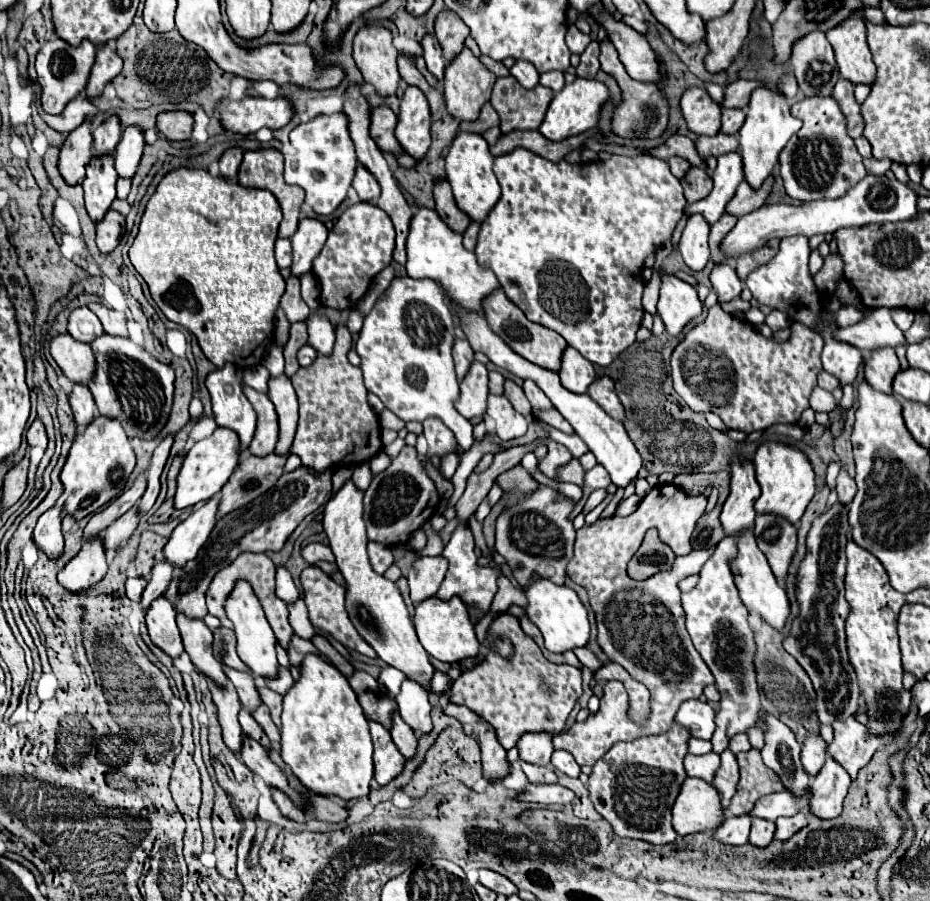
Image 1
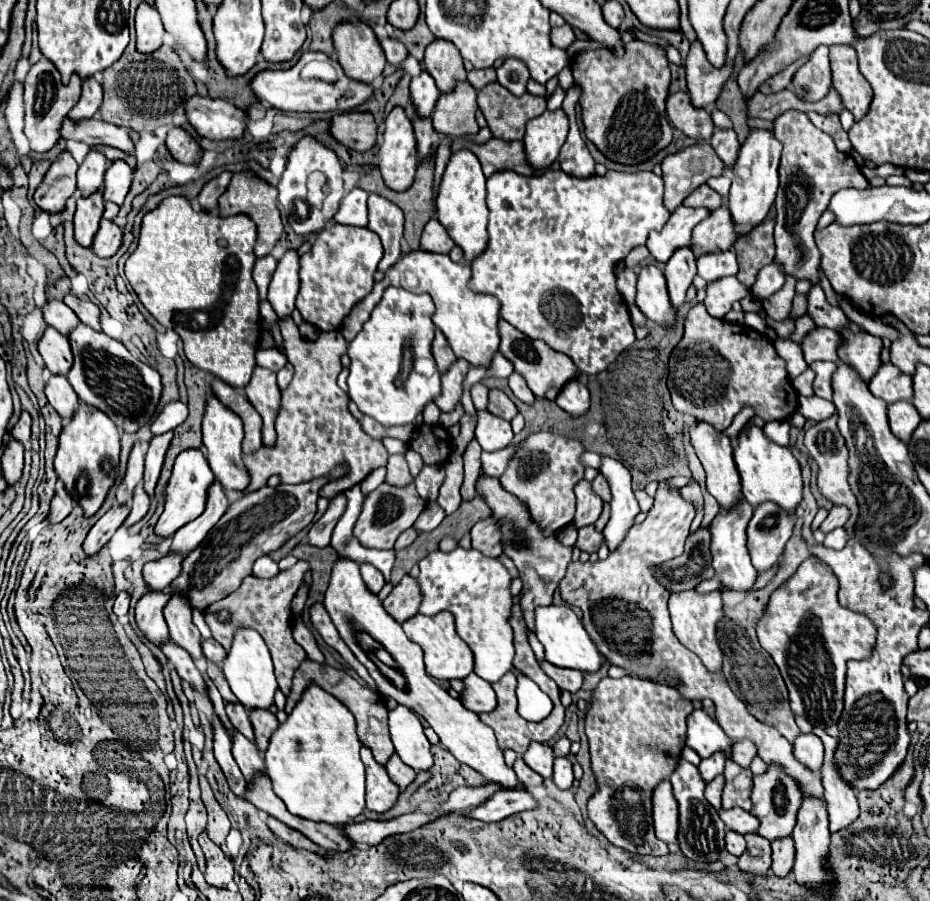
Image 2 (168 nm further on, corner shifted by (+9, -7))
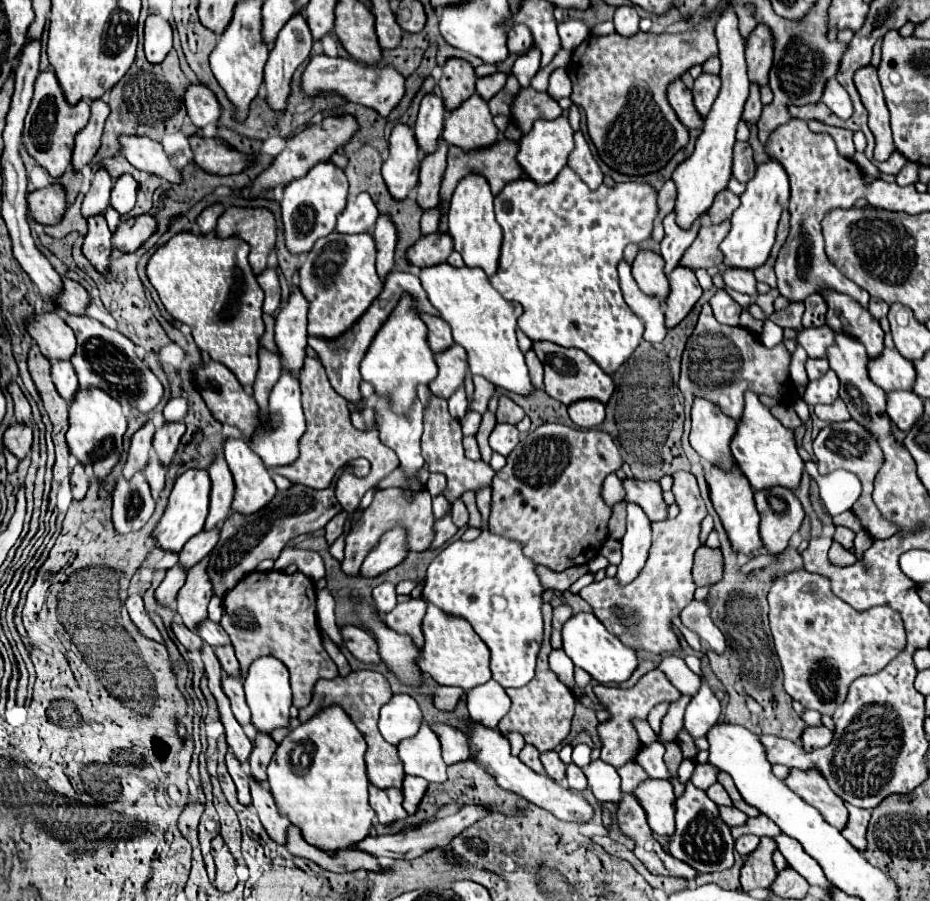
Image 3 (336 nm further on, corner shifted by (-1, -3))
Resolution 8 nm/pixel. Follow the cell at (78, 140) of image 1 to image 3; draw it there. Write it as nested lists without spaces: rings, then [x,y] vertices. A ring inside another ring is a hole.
[[[58,183],[38,189],[38,191],[30,193],[28,205],[30,205],[30,215],[38,223],[56,225],[56,223],[60,223],[60,219],[66,213],[66,205],[68,205],[66,189]]]

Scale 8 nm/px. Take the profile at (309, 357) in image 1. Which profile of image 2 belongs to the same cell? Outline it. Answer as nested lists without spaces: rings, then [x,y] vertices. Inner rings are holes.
[[[286,363],[286,365],[278,371],[278,387],[280,387],[280,391],[284,391],[284,389],[290,385],[292,375],[294,375],[294,367],[292,367],[290,363]]]

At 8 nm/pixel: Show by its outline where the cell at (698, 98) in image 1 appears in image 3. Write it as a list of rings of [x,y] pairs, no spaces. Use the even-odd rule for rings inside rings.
[[[678,79],[674,83],[670,83],[668,87],[668,101],[672,105],[672,109],[676,111],[678,119],[688,127],[688,129],[698,129],[704,123],[704,117],[698,115],[696,107],[694,107],[694,97],[692,91]]]

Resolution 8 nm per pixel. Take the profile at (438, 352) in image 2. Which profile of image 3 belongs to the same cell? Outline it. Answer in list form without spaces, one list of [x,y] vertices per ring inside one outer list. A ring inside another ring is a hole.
[[[422,313],[420,317],[428,325],[428,345],[434,353],[442,353],[454,345],[454,339],[450,335],[450,325],[442,317],[428,315],[428,313]]]

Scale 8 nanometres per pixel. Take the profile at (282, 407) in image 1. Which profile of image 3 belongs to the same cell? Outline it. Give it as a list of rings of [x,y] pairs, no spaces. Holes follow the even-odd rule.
[[[260,349],[260,369],[258,369],[258,377],[254,381],[254,399],[260,405],[260,411],[266,411],[266,403],[268,403],[268,395],[274,387],[274,383],[280,379],[282,373],[282,363],[280,357],[268,349]]]

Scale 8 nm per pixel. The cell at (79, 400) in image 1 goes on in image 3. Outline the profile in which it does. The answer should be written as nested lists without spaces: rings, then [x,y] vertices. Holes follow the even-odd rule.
[[[58,361],[52,365],[52,381],[56,385],[56,391],[62,399],[72,403],[76,391],[80,389],[80,383],[76,379],[76,371],[70,361]]]

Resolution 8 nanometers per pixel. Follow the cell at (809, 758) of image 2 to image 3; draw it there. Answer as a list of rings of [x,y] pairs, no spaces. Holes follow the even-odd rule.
[[[820,725],[820,727],[806,727],[804,733],[802,733],[804,751],[816,751],[816,749],[828,747],[832,739],[834,739],[834,733],[828,727],[824,727],[824,725]]]

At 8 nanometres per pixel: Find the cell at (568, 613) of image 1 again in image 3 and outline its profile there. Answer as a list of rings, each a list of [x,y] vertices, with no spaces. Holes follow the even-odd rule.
[[[576,613],[562,627],[562,647],[576,667],[588,671],[598,683],[622,683],[636,669],[636,651],[622,645],[592,613]]]

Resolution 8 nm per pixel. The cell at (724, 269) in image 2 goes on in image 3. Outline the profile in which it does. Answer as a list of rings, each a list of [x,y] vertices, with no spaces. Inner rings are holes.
[[[720,271],[726,287],[736,289],[740,293],[756,295],[756,279],[752,271]]]

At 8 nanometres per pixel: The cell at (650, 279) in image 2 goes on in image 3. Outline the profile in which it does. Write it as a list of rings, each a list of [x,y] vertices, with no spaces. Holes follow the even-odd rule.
[[[638,251],[634,263],[632,263],[632,277],[638,283],[640,291],[656,297],[660,303],[668,299],[670,293],[670,283],[664,273],[664,263],[662,257],[654,251]]]

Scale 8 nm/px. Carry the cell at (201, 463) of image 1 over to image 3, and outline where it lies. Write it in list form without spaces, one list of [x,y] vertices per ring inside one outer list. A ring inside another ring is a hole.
[[[190,469],[190,471],[182,473],[174,483],[174,489],[168,499],[168,507],[166,507],[158,527],[154,529],[154,537],[156,537],[158,545],[166,551],[178,553],[190,537],[194,537],[196,533],[200,533],[204,529],[204,521],[208,515],[208,501],[210,501],[208,471],[206,469]]]

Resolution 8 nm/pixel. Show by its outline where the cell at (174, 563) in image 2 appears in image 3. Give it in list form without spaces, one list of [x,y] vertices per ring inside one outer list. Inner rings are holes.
[[[218,529],[212,531],[200,531],[198,535],[194,535],[194,539],[190,539],[186,543],[186,547],[182,547],[182,551],[178,553],[178,563],[184,569],[190,569],[192,565],[200,563],[200,559],[204,559],[216,545],[218,541]]]

